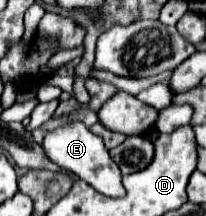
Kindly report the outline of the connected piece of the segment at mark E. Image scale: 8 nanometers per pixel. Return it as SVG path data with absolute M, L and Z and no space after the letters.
M70 123L62 129L56 129L52 133L48 133L44 137L42 143L46 155L62 169L74 173L78 179L86 181L88 185L92 185L98 193L106 195L106 197L124 197L126 189L122 187L122 175L118 171L118 165L110 159L108 149L104 147L102 139L94 133L90 133L88 127L84 127L82 123Z

